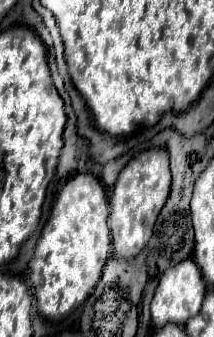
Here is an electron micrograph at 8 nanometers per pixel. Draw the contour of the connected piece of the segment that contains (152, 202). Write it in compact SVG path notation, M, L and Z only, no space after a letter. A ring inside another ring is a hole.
M148 149L134 157L120 173L110 195L108 227L112 233L112 253L116 257L136 257L150 241L154 223L170 193L170 165L164 149Z

